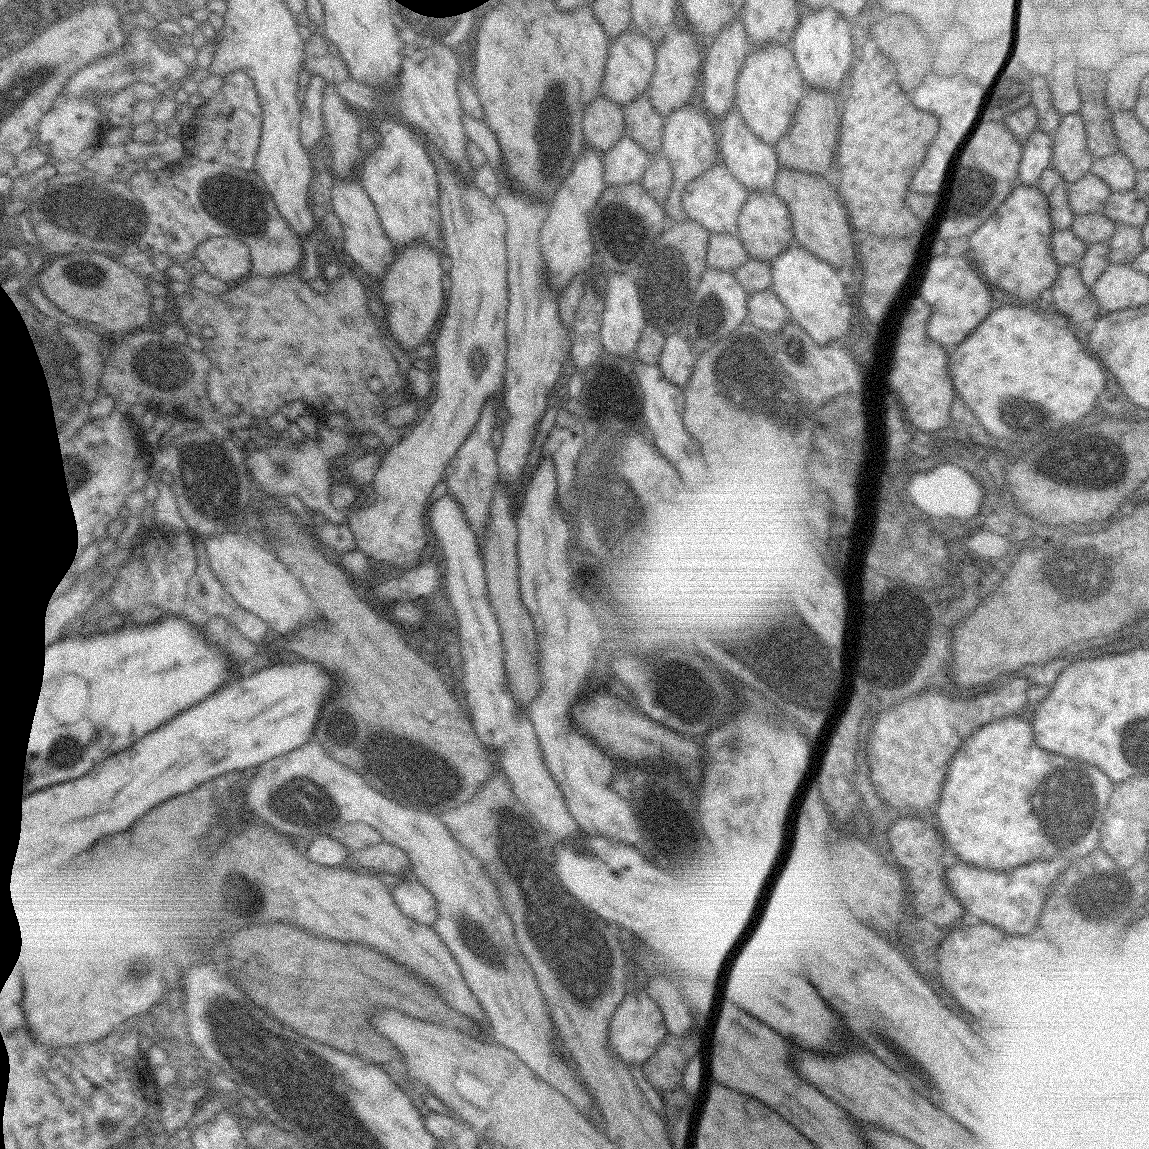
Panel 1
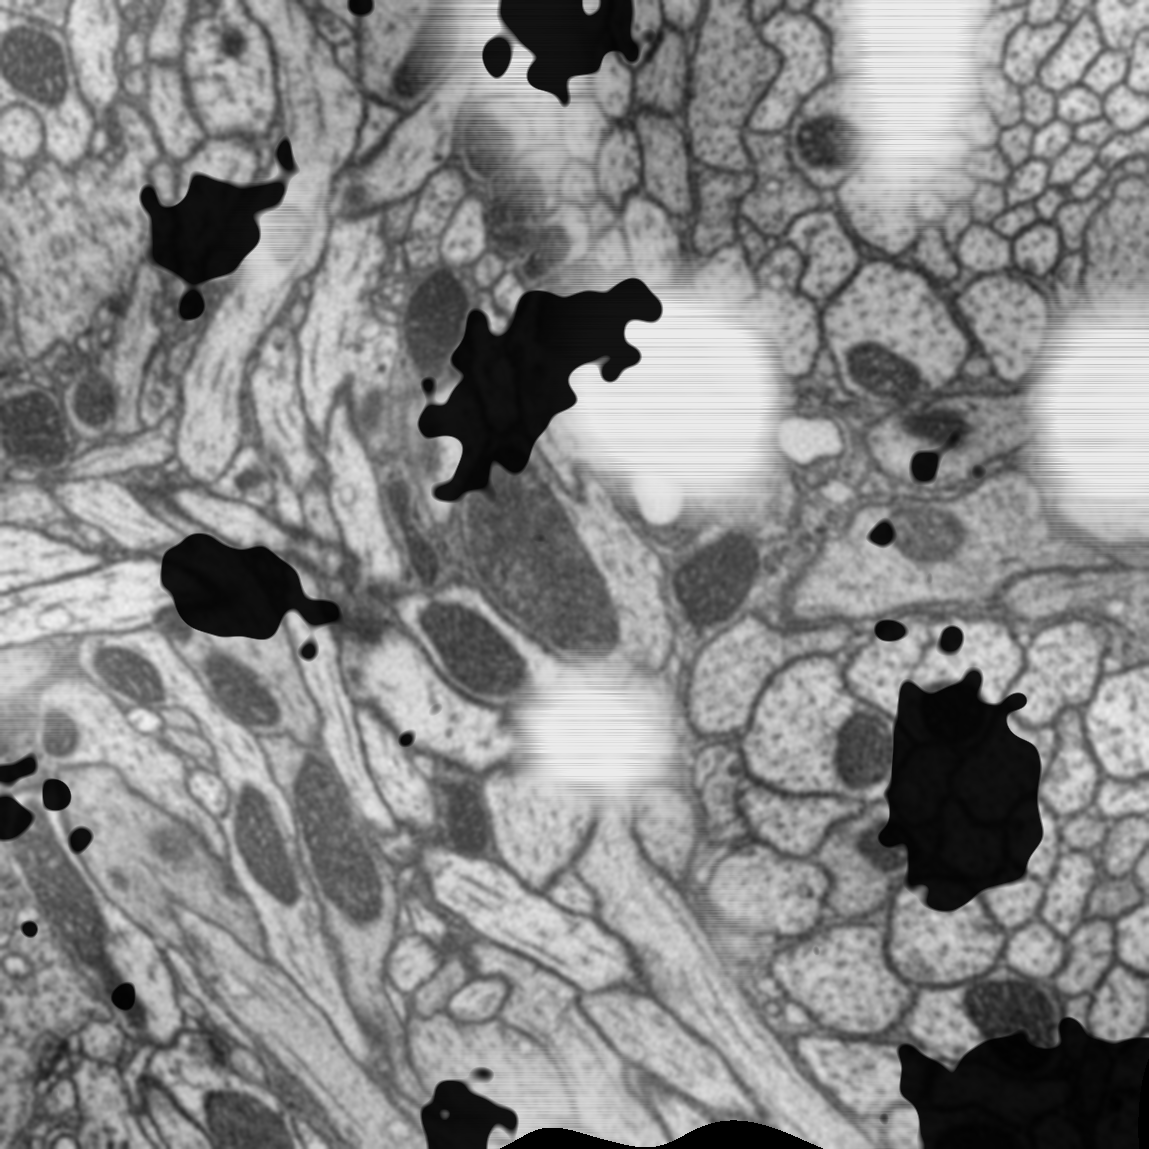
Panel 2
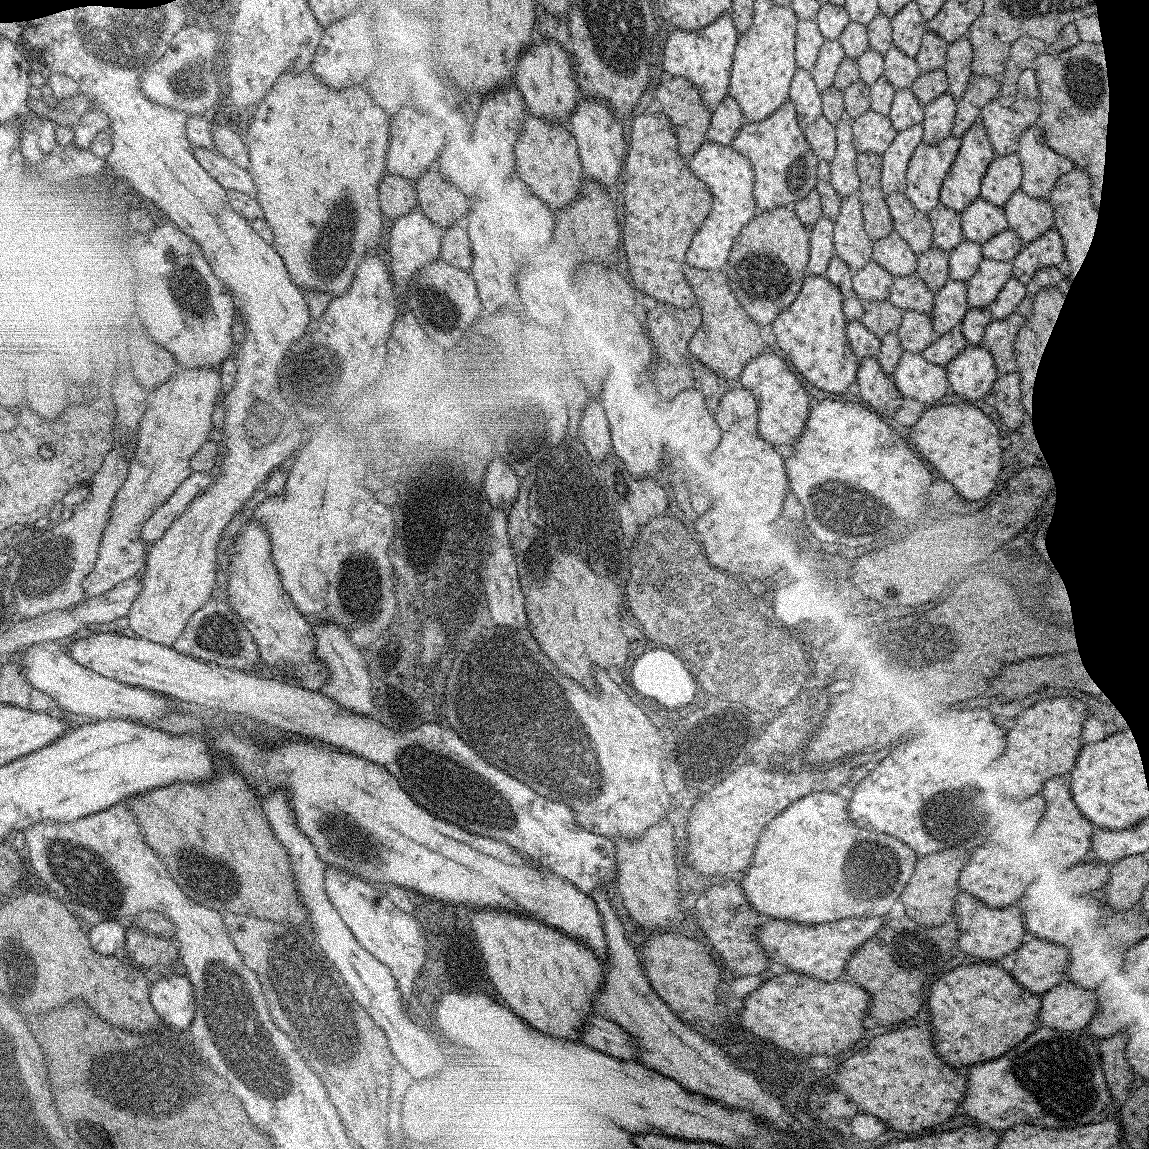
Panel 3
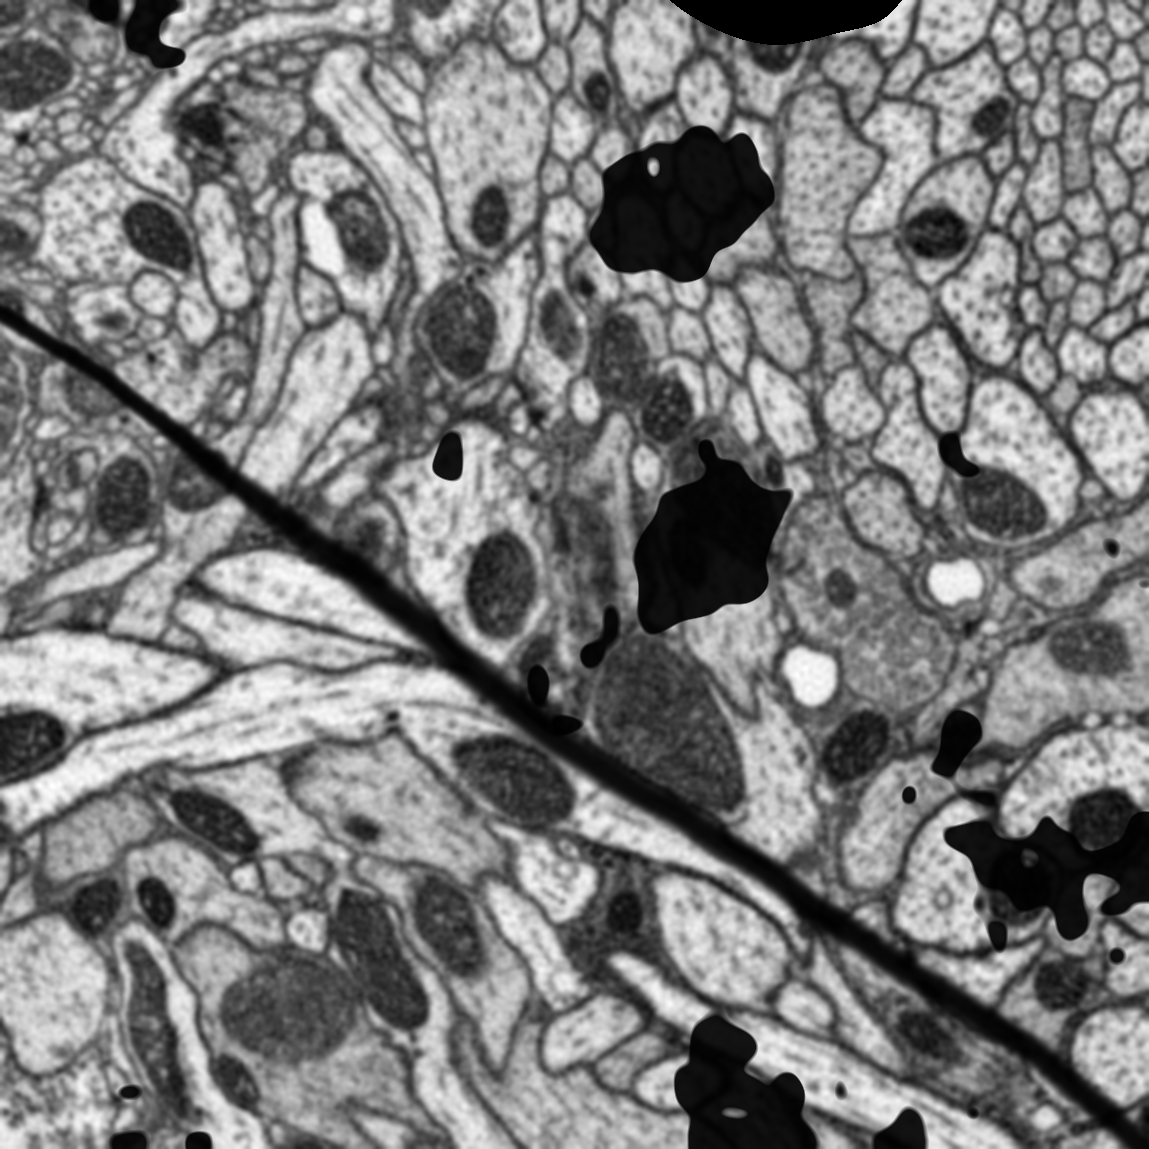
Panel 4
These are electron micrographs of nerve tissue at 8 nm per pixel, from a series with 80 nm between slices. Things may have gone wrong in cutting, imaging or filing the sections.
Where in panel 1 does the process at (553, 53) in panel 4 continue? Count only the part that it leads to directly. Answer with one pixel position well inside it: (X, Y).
(612, 7)

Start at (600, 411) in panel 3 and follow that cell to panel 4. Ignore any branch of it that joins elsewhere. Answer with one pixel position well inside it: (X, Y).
(741, 417)

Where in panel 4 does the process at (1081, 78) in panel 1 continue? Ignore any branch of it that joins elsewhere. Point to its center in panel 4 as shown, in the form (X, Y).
(1077, 169)

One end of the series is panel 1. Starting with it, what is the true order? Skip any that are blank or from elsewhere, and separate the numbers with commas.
1, 2, 3, 4

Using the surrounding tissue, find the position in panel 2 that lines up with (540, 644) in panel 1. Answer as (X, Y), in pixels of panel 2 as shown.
(348, 575)

